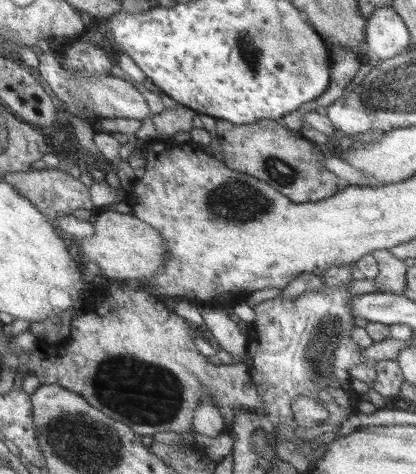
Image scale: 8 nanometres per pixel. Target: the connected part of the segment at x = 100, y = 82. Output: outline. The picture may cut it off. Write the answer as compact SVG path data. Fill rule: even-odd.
M54 50L51 53L42 53L38 58L39 66L35 73L43 81L42 83L54 95L54 97L58 99L60 98L60 100L66 104L66 107L62 108L66 108L64 111L65 114L73 114L90 124L92 124L94 120L98 120L98 118L132 118L141 121L148 117L152 118L152 112L150 112L150 108L148 108L148 102L146 102L144 95L132 83L114 77L114 75L106 75L103 77L80 77L74 75L74 77L70 77L70 73L68 73L68 71L66 71L66 69L64 69L64 67L58 62L57 52Z

